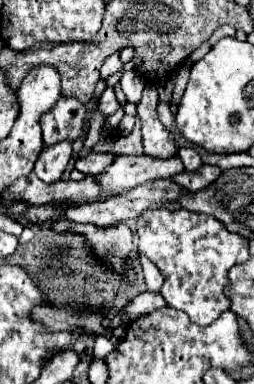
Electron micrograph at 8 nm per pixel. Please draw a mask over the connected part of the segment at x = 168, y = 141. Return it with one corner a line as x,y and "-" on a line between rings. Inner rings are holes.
148,118
142,124
142,138
144,138
144,154
148,156
170,158
170,156
176,156
178,152
168,130
156,118

